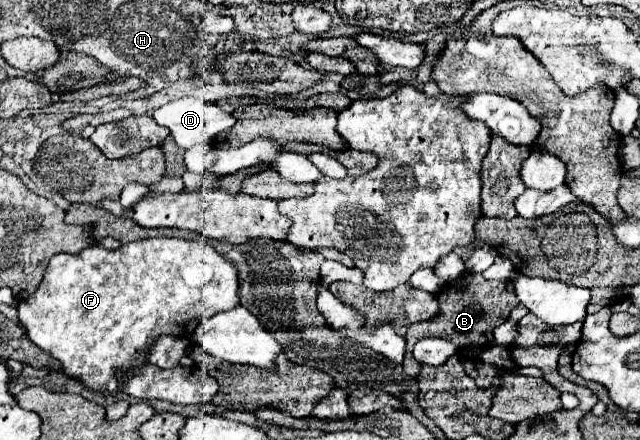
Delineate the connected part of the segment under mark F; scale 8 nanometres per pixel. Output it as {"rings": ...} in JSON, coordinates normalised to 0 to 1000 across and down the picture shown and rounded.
{"rings":[[[241,539],[188,557],[178,570],[163,561],[138,561],[125,580],[84,580],[69,616],[63,652],[44,680],[28,689],[28,725],[38,739],[47,775],[97,825],[100,852],[169,898],[184,893],[184,839],[200,848],[203,834],[219,834],[228,825],[231,793],[244,766],[300,766],[300,752],[319,725],[338,716],[341,707],[369,698],[369,666],[369,607],[341,580],[334,561],[319,548]]]}

